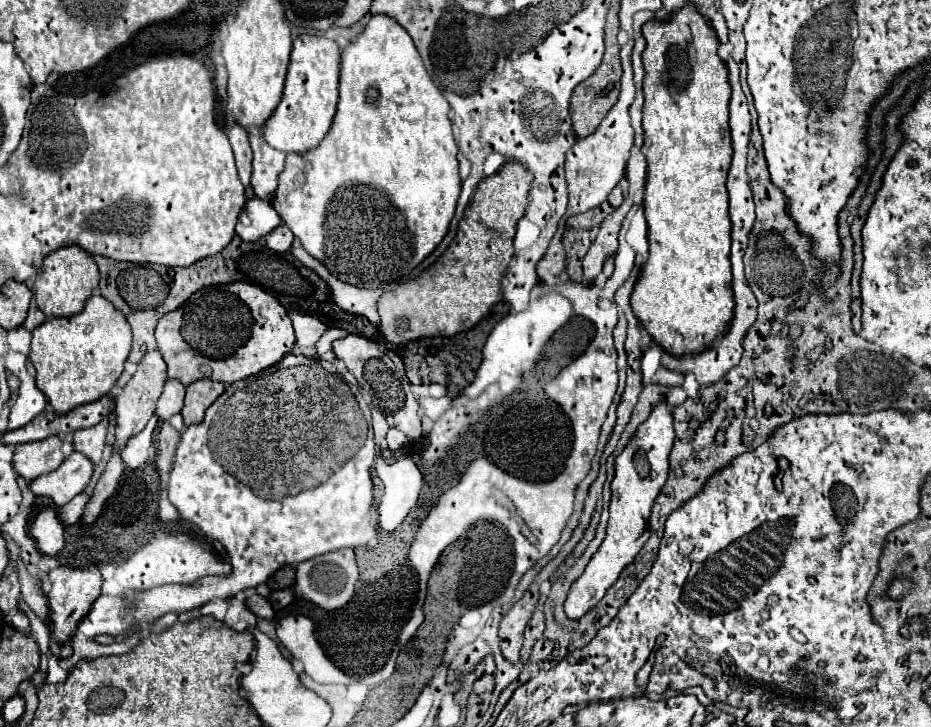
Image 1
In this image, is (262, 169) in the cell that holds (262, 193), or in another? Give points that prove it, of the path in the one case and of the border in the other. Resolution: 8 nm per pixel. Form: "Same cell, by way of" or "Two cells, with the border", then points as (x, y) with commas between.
Same cell, by way of (262, 179)

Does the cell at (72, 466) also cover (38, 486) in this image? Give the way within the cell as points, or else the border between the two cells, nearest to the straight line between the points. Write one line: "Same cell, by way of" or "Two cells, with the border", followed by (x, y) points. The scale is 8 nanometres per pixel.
Same cell, by way of (54, 480)

